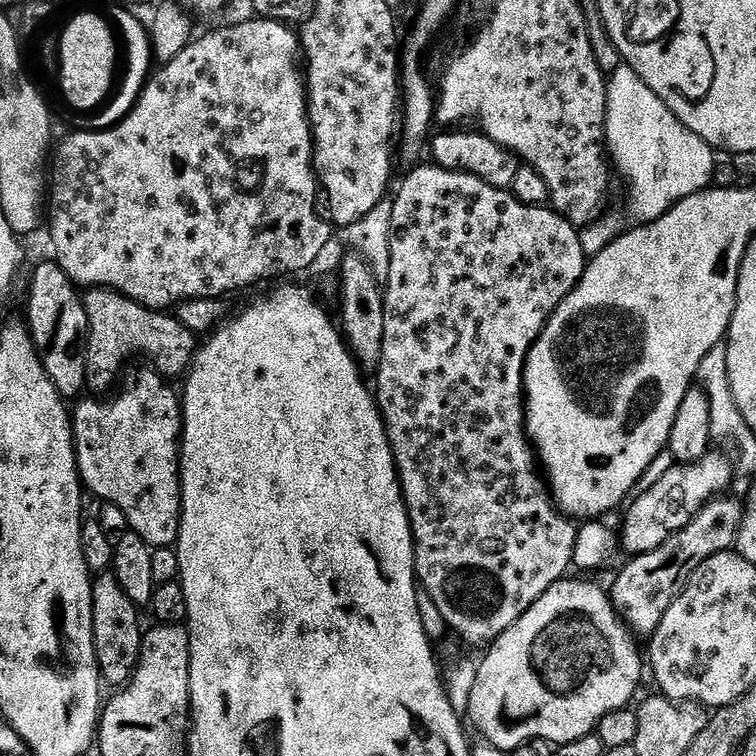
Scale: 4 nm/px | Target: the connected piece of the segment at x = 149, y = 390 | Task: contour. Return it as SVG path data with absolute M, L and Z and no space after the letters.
M155 370L140 372L113 400L104 400L108 398L92 398L96 400L81 399L79 401L81 404L78 405L77 408L74 408L74 411L71 413L72 441L76 444L76 468L80 471L80 479L83 487L87 489L89 493L92 491L99 499L98 501L118 506L118 509L122 510L123 514L125 514L129 529L137 532L149 546L156 548L162 548L174 542L172 534L166 534L166 544L164 543L164 538L158 534L160 528L168 528L168 530L172 532L172 518L170 518L170 522L166 522L166 524L164 524L164 520L158 524L158 502L160 502L160 508L164 508L162 504L166 504L166 502L180 502L180 448L178 445L182 440L182 400L178 395L177 389L175 392L174 389L168 388L167 383L169 384L169 381Z

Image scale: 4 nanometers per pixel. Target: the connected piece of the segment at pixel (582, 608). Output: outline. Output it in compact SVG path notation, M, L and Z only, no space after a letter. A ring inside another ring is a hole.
M562 579L557 584L552 584L550 590L546 590L546 594L542 594L542 598L538 598L538 602L534 602L534 606L530 606L530 610L526 610L526 614L522 614L522 618L514 622L514 626L510 626L510 630L506 630L500 637L492 641L490 647L485 651L489 652L485 654L484 661L482 659L479 661L474 682L474 694L470 694L467 715L472 716L473 726L484 735L481 737L495 748L501 748L505 754L515 753L516 749L522 747L523 744L532 744L537 742L536 740L549 740L552 746L575 744L583 736L593 735L597 726L602 722L602 718L606 718L606 714L627 708L633 703L631 700L635 698L636 691L640 688L640 679L646 676L646 660L642 655L642 648L636 645L636 641L638 641L637 637L628 627L624 617L613 604L611 595L605 589L603 592L598 585L591 584L588 580Z

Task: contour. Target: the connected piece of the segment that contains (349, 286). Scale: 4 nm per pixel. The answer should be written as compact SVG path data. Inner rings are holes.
M348 254L340 264L340 282L338 281L338 297L340 296L340 316L344 319L342 331L352 349L356 363L365 373L375 373L380 367L382 358L382 342L386 334L386 310L384 309L384 288L376 281L376 272L363 260L360 254Z

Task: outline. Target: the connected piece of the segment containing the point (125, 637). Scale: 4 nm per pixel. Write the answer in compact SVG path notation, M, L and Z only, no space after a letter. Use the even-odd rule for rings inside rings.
M100 574L92 582L92 633L94 634L94 650L96 661L100 667L103 683L127 685L136 671L136 664L140 660L140 641L142 627L138 606L122 590L115 575Z

